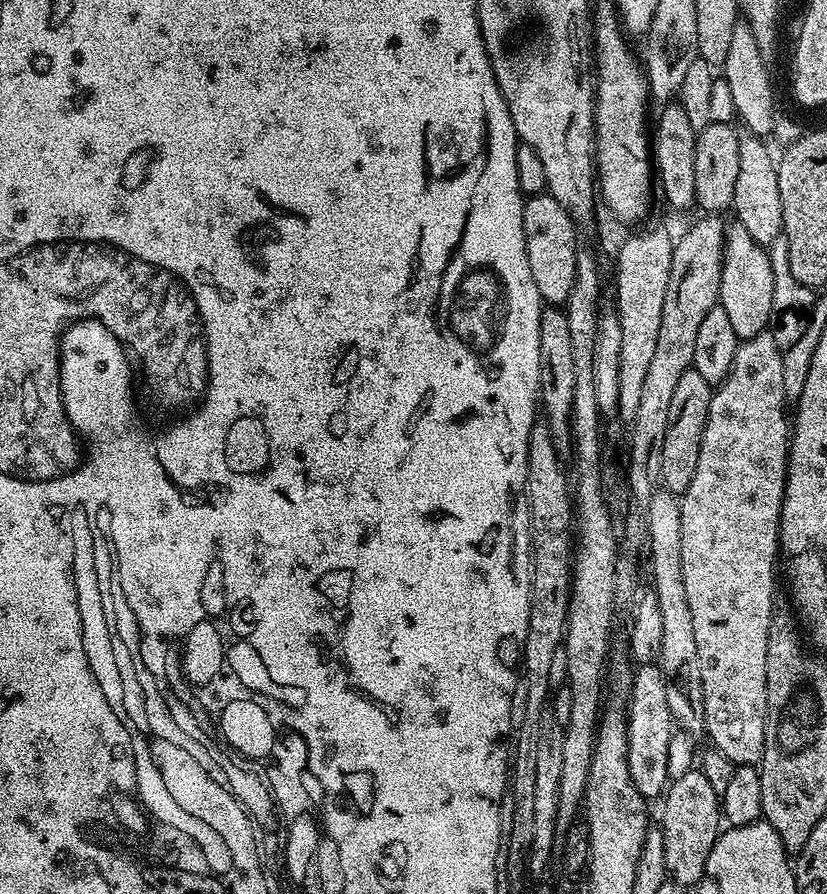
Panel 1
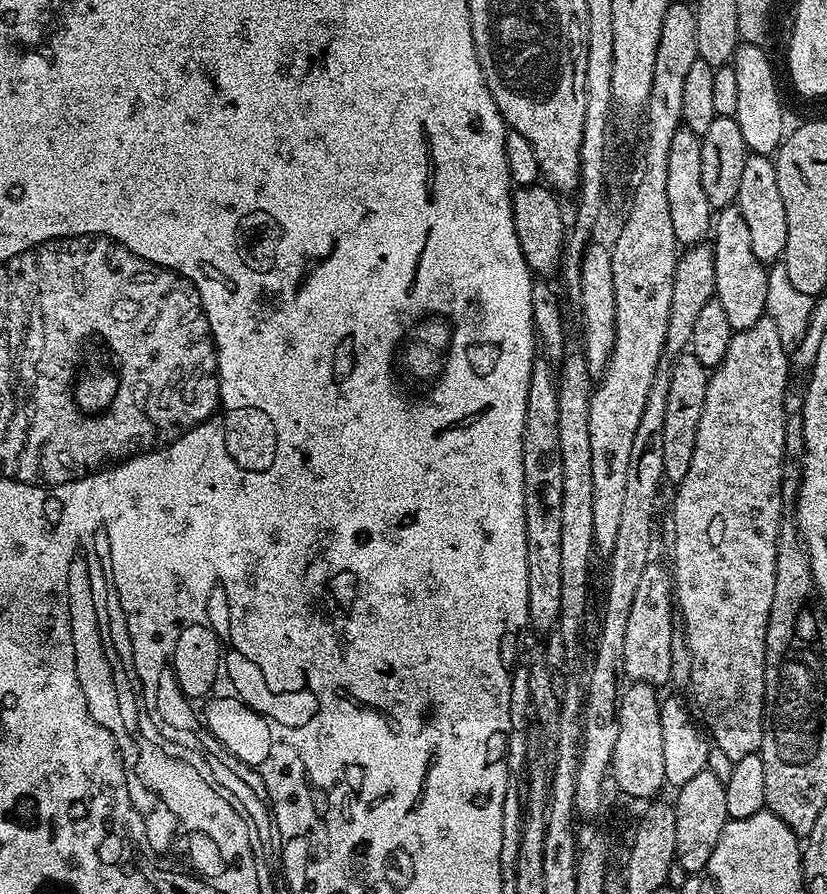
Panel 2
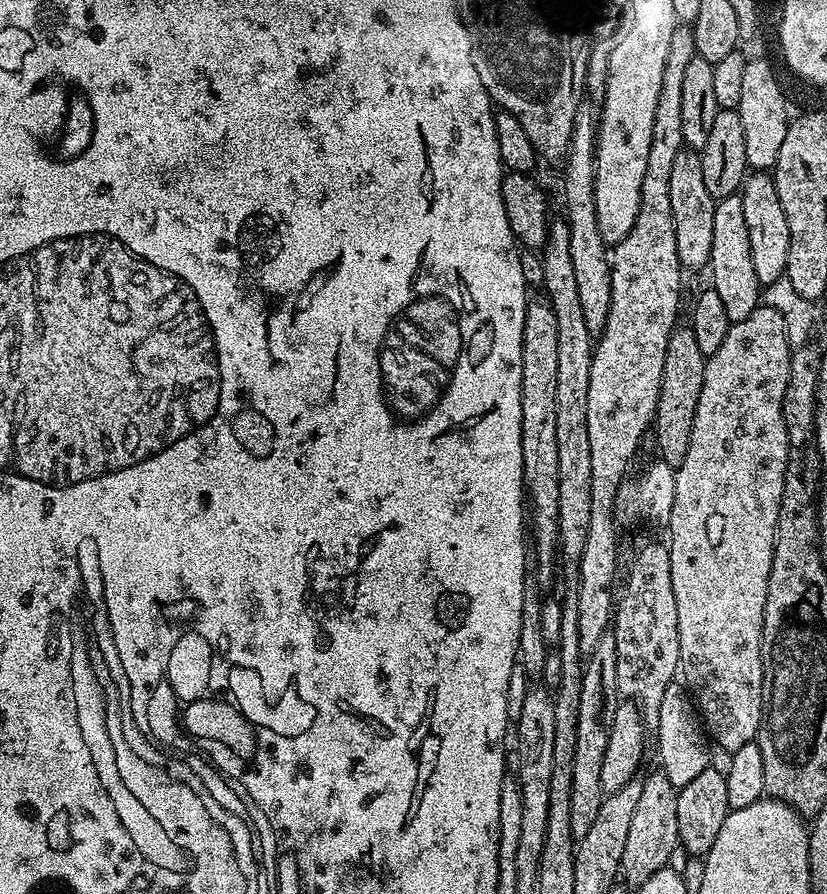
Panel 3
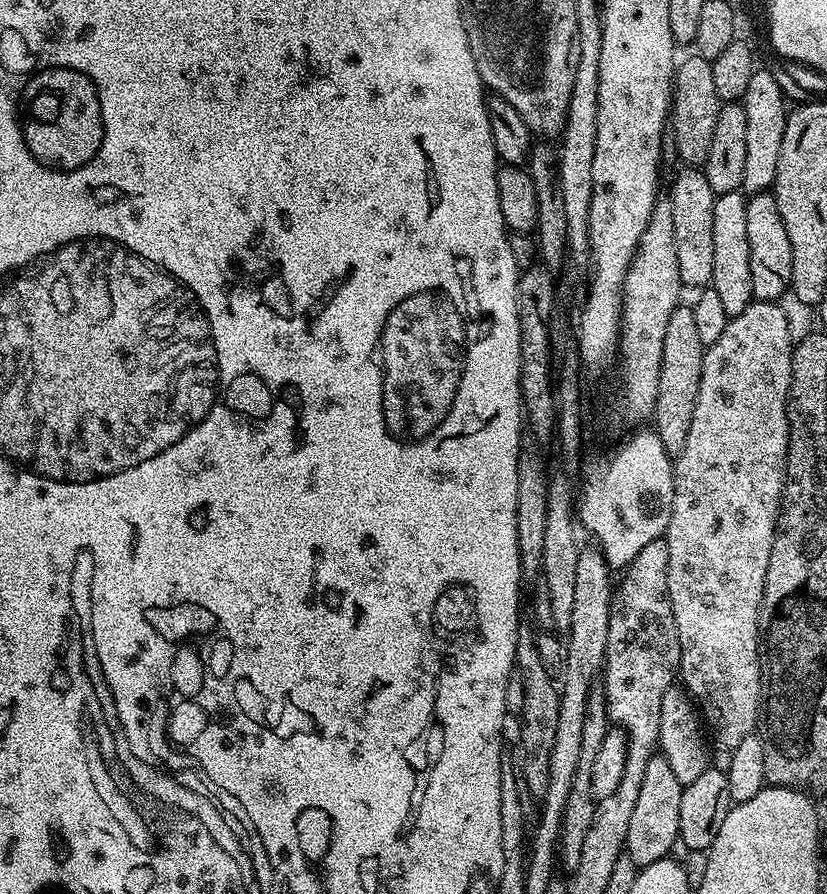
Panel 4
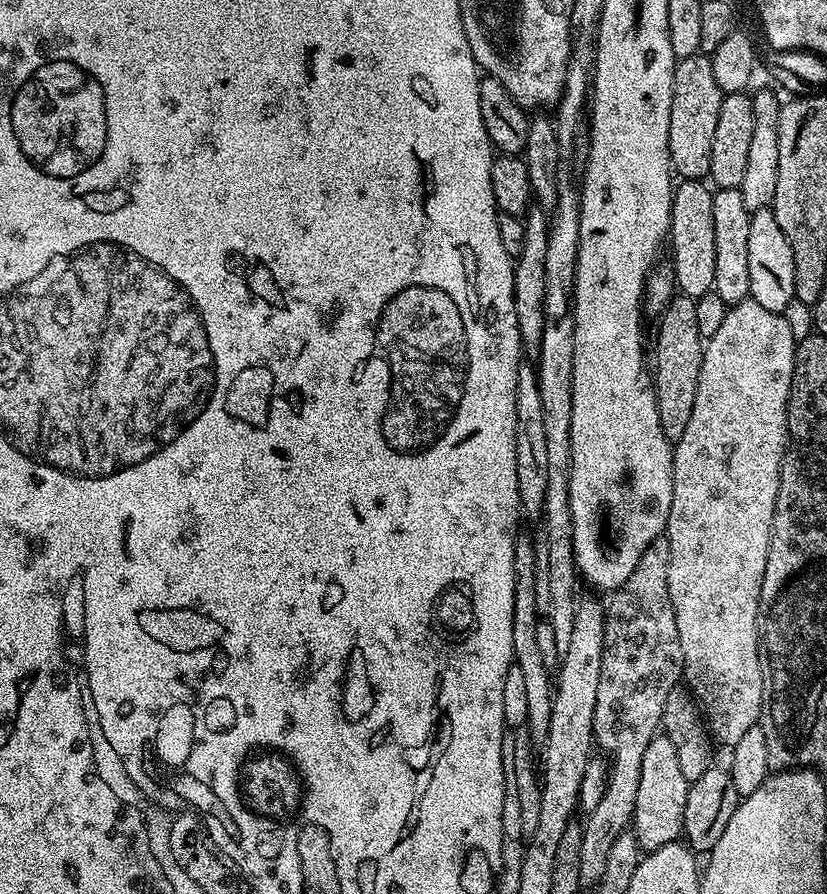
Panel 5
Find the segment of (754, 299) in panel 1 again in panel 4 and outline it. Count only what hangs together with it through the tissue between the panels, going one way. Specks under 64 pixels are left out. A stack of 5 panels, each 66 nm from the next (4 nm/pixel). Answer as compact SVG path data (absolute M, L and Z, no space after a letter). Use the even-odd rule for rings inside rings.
M743 191L719 193L714 202L714 270L710 287L718 293L718 299L729 318L742 314L754 297L750 286L750 242L746 238L746 206Z

